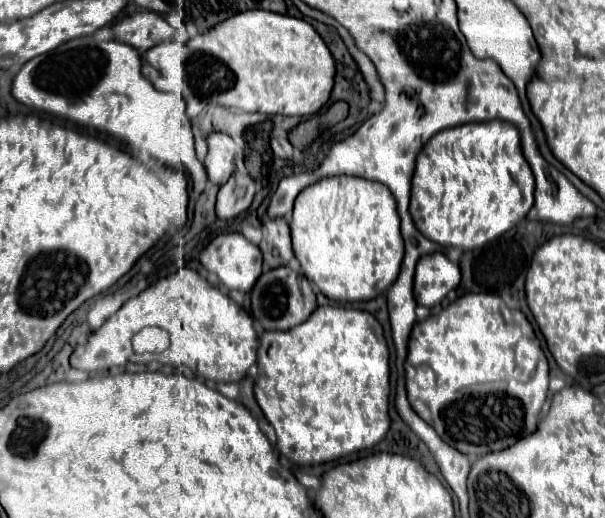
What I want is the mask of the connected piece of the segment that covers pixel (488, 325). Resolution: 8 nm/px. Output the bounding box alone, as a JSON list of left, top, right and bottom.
[404,294,550,456]

